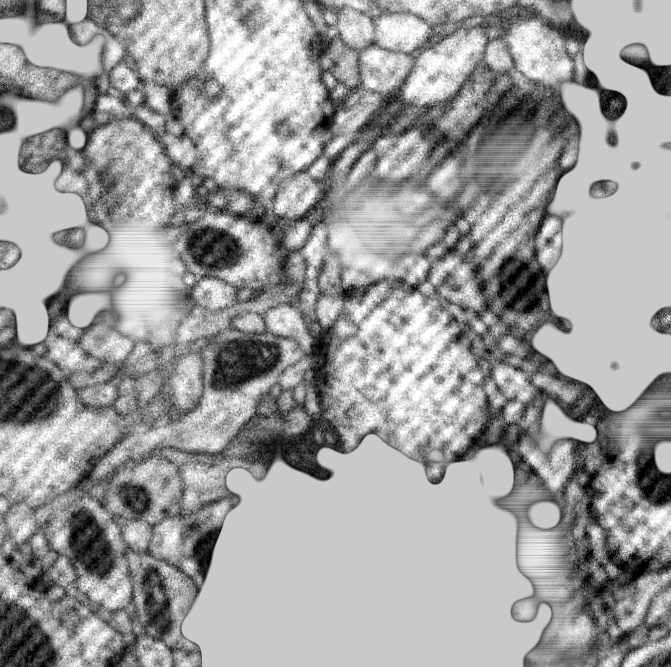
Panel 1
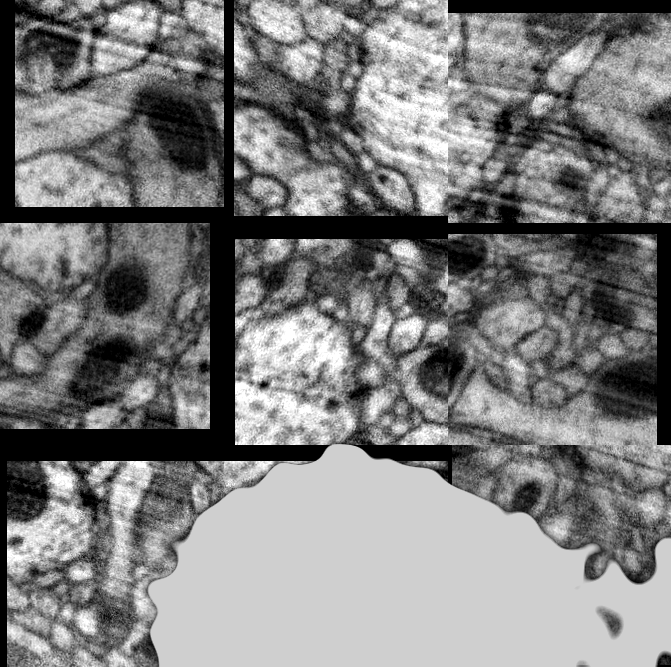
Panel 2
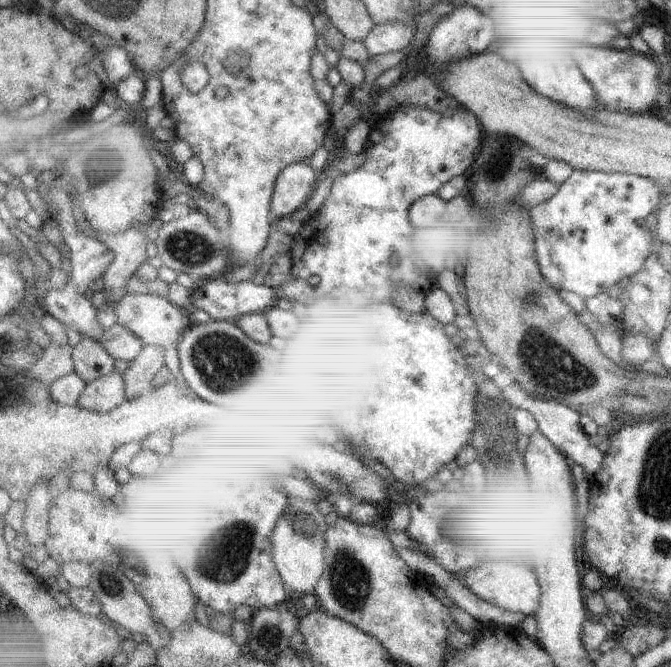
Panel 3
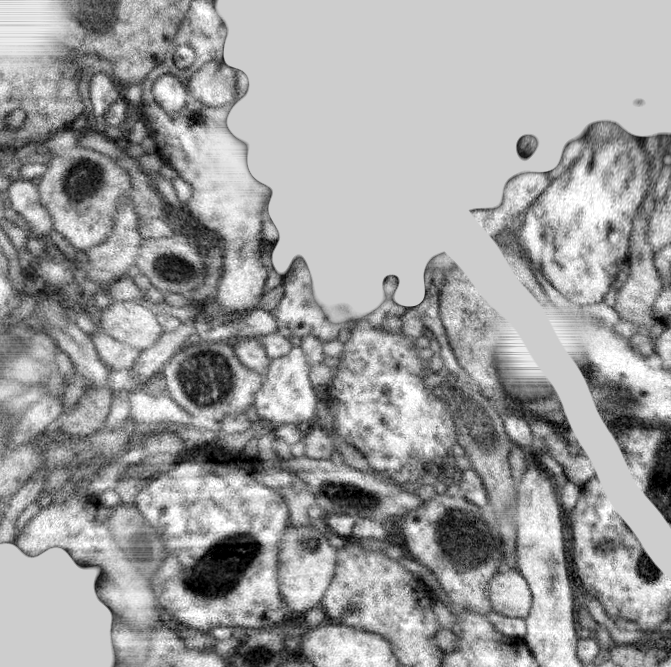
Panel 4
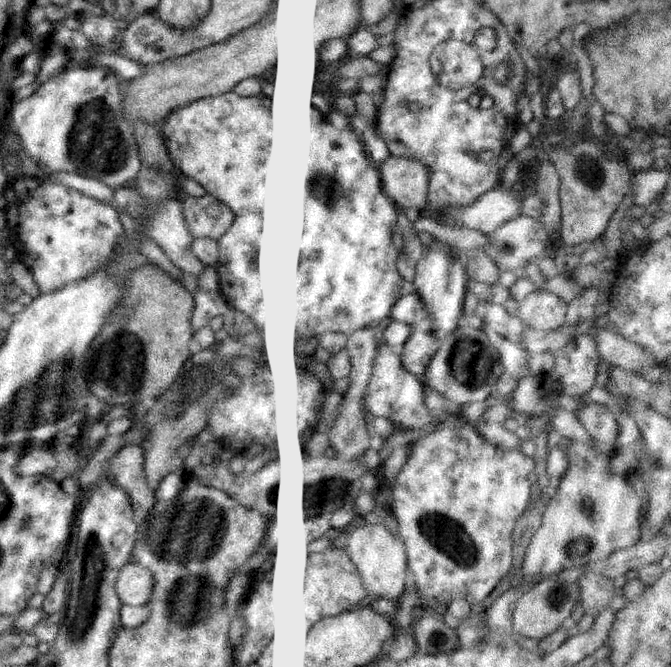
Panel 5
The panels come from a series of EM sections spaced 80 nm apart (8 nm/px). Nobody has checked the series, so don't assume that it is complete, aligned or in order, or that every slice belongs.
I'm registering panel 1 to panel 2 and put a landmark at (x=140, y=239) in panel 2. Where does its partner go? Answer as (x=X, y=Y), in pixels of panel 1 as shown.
(x=509, y=254)

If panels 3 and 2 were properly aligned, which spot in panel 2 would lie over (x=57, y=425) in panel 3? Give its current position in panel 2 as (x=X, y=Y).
(x=590, y=423)

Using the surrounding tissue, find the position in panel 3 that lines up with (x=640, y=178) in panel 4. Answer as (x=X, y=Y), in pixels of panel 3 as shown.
(x=642, y=195)

